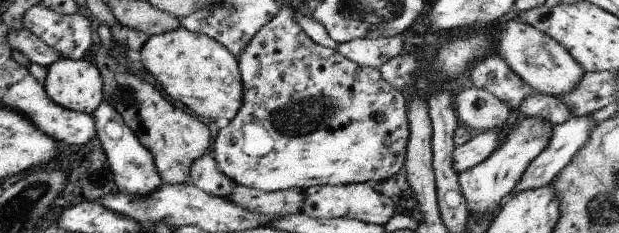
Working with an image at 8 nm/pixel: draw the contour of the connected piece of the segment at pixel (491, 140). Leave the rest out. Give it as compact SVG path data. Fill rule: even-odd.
M493 131L476 132L470 141L454 148L452 154L452 169L461 174L480 162L483 162L499 146L505 132L497 135Z

